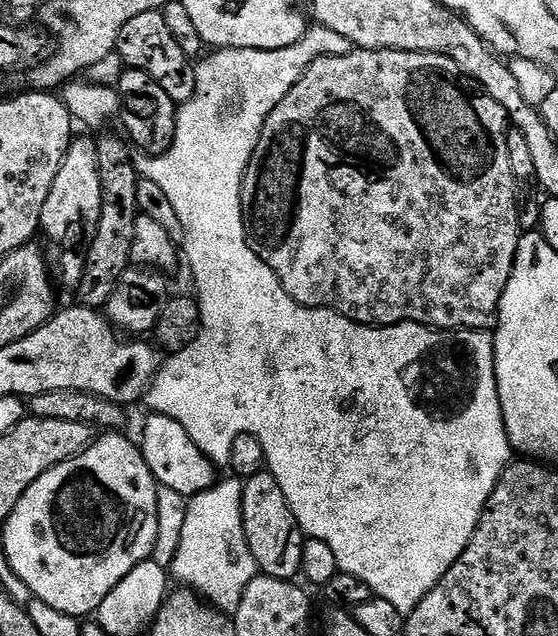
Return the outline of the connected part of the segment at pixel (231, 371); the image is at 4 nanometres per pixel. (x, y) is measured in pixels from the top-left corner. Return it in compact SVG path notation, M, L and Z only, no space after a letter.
M314 24L307 29L306 35L301 40L288 48L280 48L279 50L257 50L256 48L244 48L243 50L215 49L213 52L207 53L193 67L193 72L196 76L196 92L192 92L192 100L181 103L177 107L178 119L176 120L176 128L174 129L174 143L165 152L157 156L139 153L135 157L134 166L138 170L139 175L142 178L152 180L152 184L160 184L161 190L168 195L168 201L172 203L172 208L176 208L176 216L180 216L180 224L184 224L184 258L185 261L186 258L190 261L190 274L194 277L195 288L198 289L196 297L198 299L198 307L202 313L202 327L196 336L196 340L192 340L192 344L188 344L188 348L184 348L178 354L169 355L161 363L158 373L154 375L154 381L150 384L150 389L146 392L144 402L145 405L148 404L151 406L149 409L153 413L163 414L179 422L184 428L184 432L188 432L188 436L192 437L193 442L208 456L210 462L218 466L221 466L221 464L224 466L229 463L232 444L235 443L236 436L240 434L256 436L260 440L261 447L264 448L267 471L280 485L280 488L283 489L284 498L288 501L288 506L292 510L292 514L296 518L298 527L302 530L303 535L306 538L324 540L324 544L328 544L328 548L332 548L332 552L336 552L336 564L341 573L356 576L356 580L364 580L364 584L368 584L373 597L388 600L388 604L393 604L403 616L408 616L416 608L416 604L420 604L420 600L424 600L424 596L428 596L428 592L432 592L432 588L436 588L436 584L445 576L448 568L452 568L452 564L456 564L456 560L462 555L464 548L472 540L476 524L486 507L486 501L492 496L492 492L496 488L500 476L512 461L512 451L510 441L506 435L506 425L504 424L504 416L500 408L500 396L498 395L496 372L494 371L494 335L486 330L435 330L428 326L422 326L419 322L401 322L395 326L361 326L358 322L354 322L342 314L337 314L335 310L325 310L324 308L316 308L315 306L302 306L296 300L292 300L292 296L288 296L288 292L280 284L276 272L272 272L272 268L268 268L268 264L264 264L264 260L260 260L260 256L256 256L256 252L250 247L250 243L246 240L246 221L242 215L242 181L246 175L248 164L256 152L256 144L260 144L260 136L264 132L264 124L266 123L267 116L276 108L276 104L280 104L280 100L284 100L284 96L288 96L291 88L301 80L304 72L317 58L326 58L329 54L332 56L344 56L345 54L349 54L351 49L350 42L344 40L344 36L340 36L340 32L332 32L332 28L324 28L323 26Z

